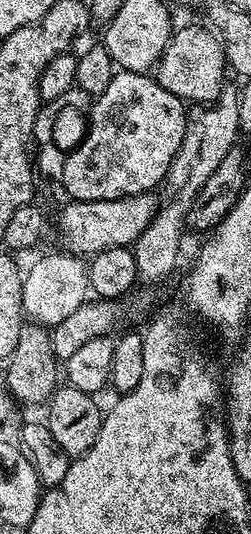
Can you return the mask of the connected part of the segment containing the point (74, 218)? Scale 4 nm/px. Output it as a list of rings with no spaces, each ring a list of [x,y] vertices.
[[[154,192],[139,196],[125,196],[119,200],[76,200],[58,216],[58,232],[65,251],[71,254],[93,254],[109,248],[125,248],[144,234],[144,230],[158,213],[160,200]]]

